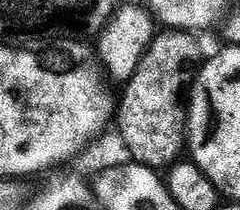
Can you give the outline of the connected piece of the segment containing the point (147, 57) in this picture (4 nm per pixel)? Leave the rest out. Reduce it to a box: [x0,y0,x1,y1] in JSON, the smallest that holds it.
[114,29,202,169]

